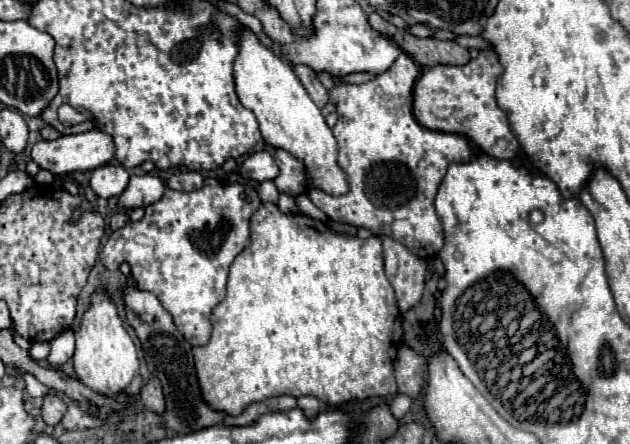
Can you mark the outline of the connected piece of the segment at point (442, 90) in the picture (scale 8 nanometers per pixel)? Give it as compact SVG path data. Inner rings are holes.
M483 49L477 59L471 59L463 67L435 65L419 77L417 99L413 87L413 115L427 129L463 135L491 157L513 159L521 151L521 145L511 131L507 113L501 111L495 101L495 85L501 73L503 67L497 59L497 53L491 49ZM415 101L417 101L417 109L415 109Z

